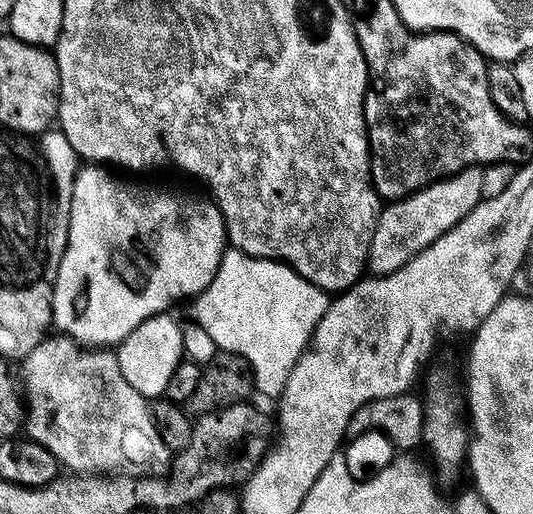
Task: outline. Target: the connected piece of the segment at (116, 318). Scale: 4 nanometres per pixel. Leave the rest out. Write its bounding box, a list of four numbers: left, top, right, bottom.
[51,163,228,347]

